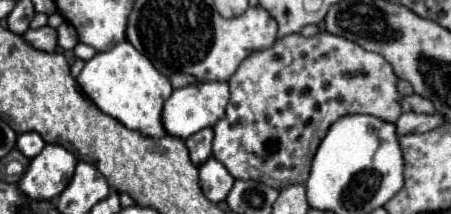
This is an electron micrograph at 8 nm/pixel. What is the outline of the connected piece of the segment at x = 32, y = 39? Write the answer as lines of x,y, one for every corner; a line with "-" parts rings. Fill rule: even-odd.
40,27
40,29
28,29
24,35
22,35
22,39
30,45
30,47
34,47
34,49
38,49
38,51
56,51
56,47
58,47
58,39
56,39
56,29
52,29
52,27

